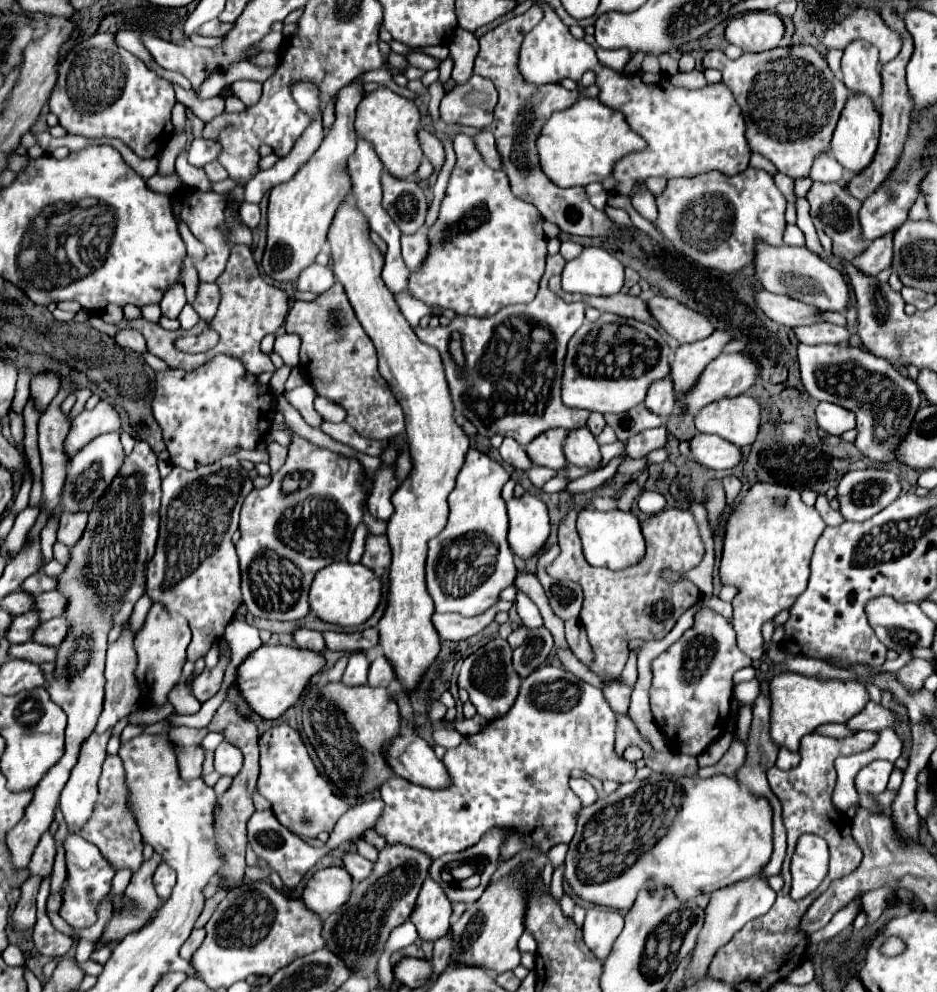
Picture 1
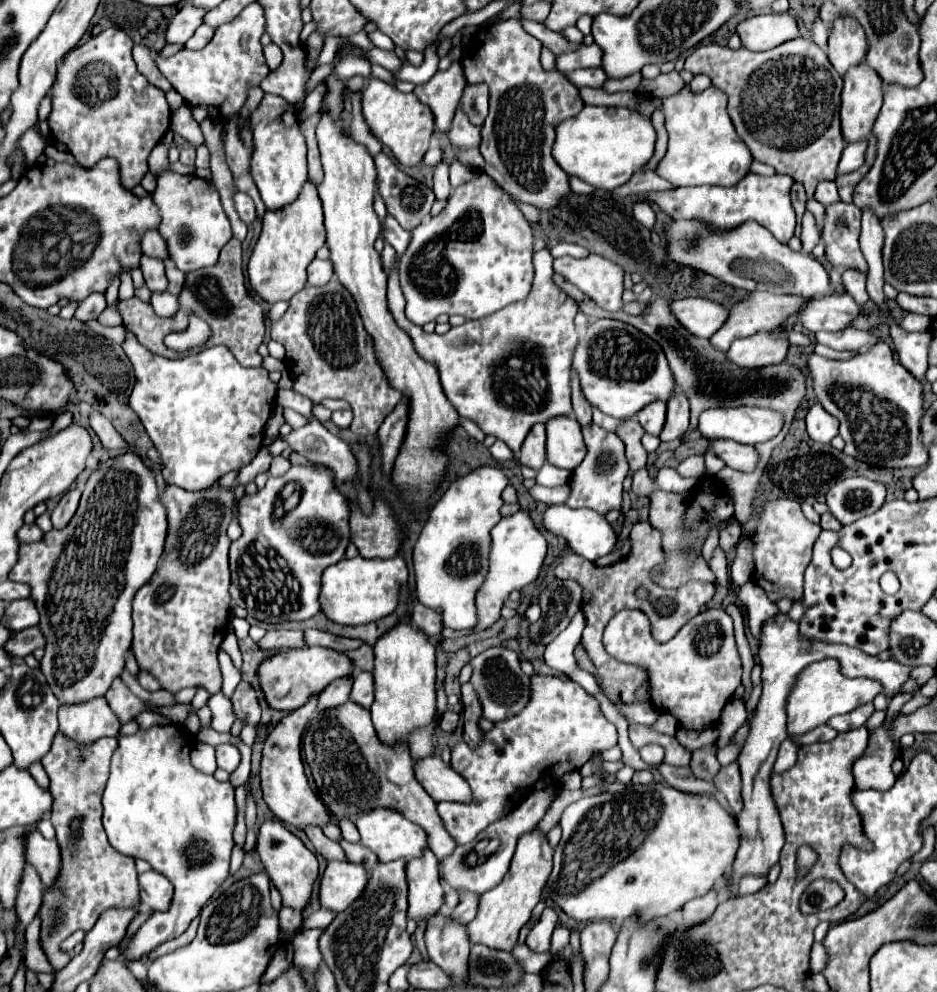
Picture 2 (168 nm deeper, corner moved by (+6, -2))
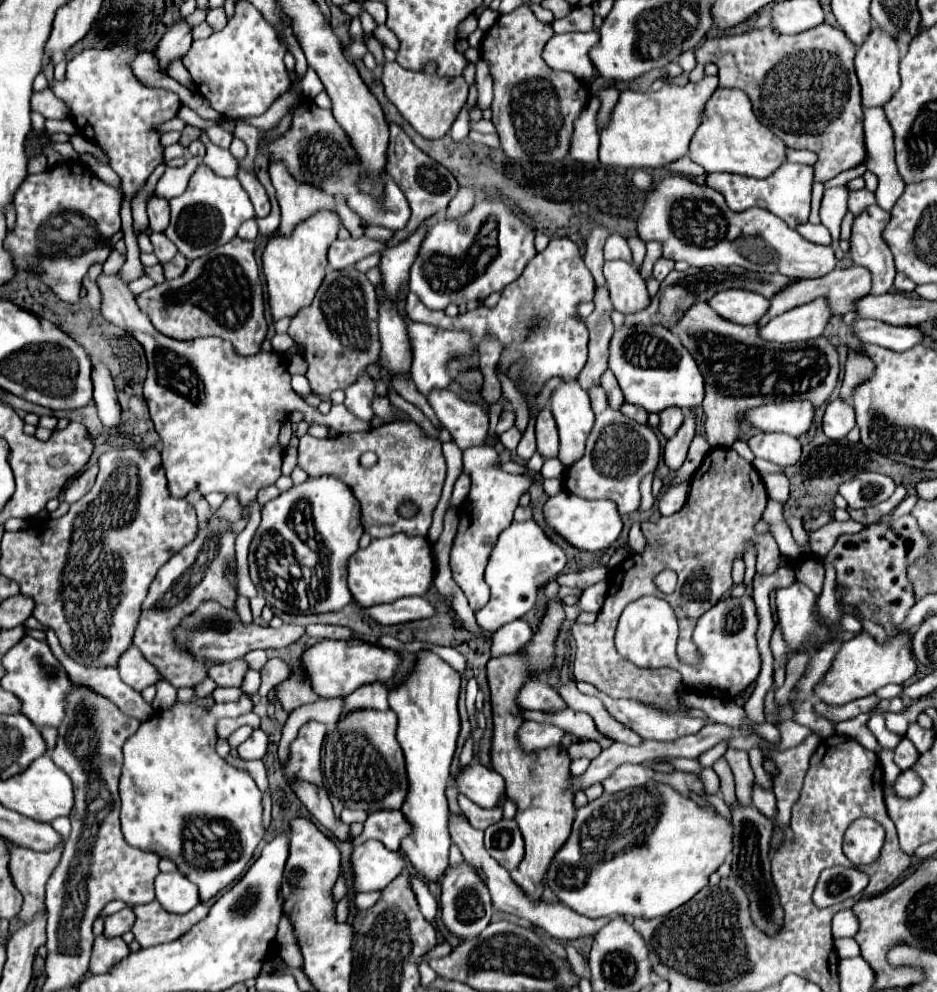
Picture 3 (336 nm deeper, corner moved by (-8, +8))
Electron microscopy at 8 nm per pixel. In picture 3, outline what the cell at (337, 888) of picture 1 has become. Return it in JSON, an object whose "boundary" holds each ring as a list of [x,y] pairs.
{"boundary":[[[380,841],[354,845],[350,865],[356,893],[382,891],[400,871],[404,871],[404,859],[398,853],[388,851]]]}

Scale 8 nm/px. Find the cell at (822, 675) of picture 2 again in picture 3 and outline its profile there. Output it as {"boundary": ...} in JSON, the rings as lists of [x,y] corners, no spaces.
{"boundary":[[[860,633],[854,639],[842,643],[838,649],[830,669],[826,671],[826,677],[820,681],[818,687],[814,687],[814,693],[818,701],[826,705],[844,705],[854,699],[866,697],[870,693],[876,693],[880,687],[888,683],[906,683],[916,673],[916,661],[910,653],[910,641],[906,635],[898,633],[890,637],[888,643],[878,645],[868,633]]]}

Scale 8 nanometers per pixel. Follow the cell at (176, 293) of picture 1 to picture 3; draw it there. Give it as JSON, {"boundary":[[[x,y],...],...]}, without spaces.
{"boundary":[[[150,233],[150,241],[154,245],[154,255],[158,257],[158,261],[164,265],[166,261],[172,261],[174,255],[178,253],[176,245],[164,235],[164,233]]]}

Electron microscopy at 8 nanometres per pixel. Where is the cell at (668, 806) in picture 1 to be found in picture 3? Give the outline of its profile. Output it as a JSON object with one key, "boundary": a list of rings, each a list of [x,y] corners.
{"boundary":[[[648,781],[646,785],[640,787],[630,787],[618,793],[604,793],[598,799],[590,801],[588,805],[580,807],[574,819],[574,827],[572,827],[572,835],[566,841],[566,845],[556,853],[556,857],[550,863],[550,869],[546,873],[546,885],[556,893],[556,897],[560,901],[564,901],[564,905],[568,905],[572,911],[590,917],[590,919],[598,919],[598,917],[612,917],[612,915],[632,915],[632,917],[644,917],[644,919],[654,919],[654,917],[662,917],[670,911],[674,911],[676,907],[684,905],[686,901],[690,901],[700,889],[704,889],[708,885],[708,877],[718,871],[718,867],[724,863],[724,859],[732,853],[732,839],[734,839],[734,827],[732,821],[728,817],[722,817],[720,813],[714,811],[712,805],[698,805],[692,799],[680,795],[678,791],[674,791],[674,787],[666,785],[666,783],[658,783],[658,781]]]}

